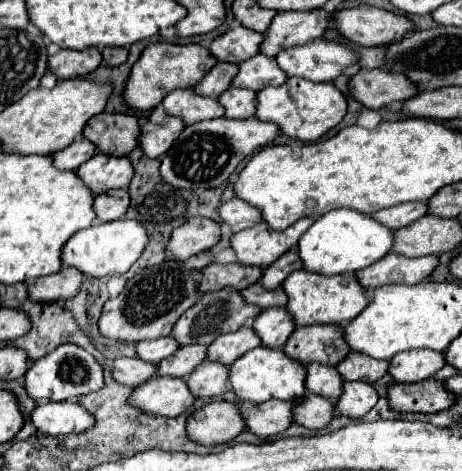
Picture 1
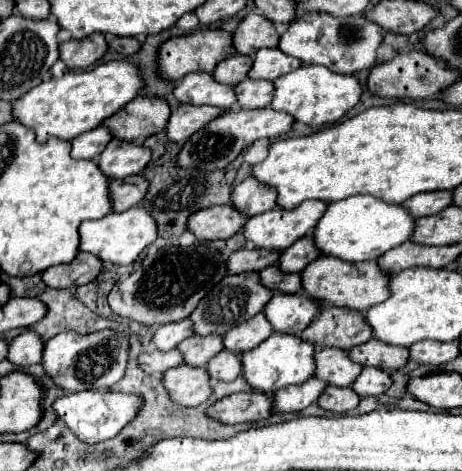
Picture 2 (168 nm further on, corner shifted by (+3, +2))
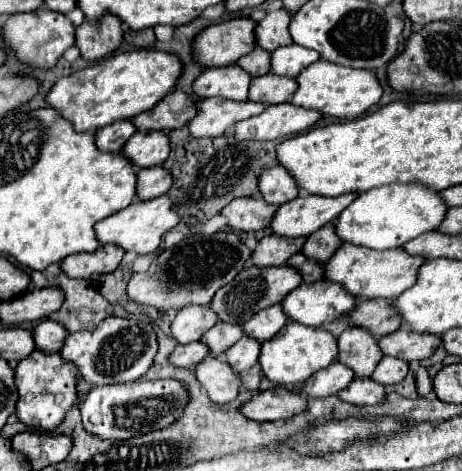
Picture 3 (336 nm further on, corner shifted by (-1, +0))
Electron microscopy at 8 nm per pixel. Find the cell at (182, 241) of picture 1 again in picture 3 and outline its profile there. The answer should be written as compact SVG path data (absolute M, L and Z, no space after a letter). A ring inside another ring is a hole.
M260 198L232 200L220 214L228 220L228 226L238 232L256 232L270 226L272 214L278 206L264 204Z

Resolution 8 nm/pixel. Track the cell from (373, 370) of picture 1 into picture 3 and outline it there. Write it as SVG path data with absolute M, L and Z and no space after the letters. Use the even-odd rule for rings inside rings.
M404 328L382 336L378 348L384 356L394 356L404 362L416 362L428 358L440 346L440 336L420 336L418 332L408 332Z

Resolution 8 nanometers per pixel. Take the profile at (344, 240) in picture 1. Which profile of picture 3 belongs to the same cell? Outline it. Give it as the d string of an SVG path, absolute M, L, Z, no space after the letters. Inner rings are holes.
M390 184L388 188L372 188L372 192L362 192L348 208L336 218L336 236L342 242L364 246L372 250L400 248L416 236L436 230L444 218L446 206L438 192L430 188L420 188L420 184Z

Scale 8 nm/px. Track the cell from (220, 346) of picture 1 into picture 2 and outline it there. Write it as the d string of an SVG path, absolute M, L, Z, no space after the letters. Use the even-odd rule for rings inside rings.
M256 314L254 318L234 326L226 336L224 336L224 348L234 350L234 352L246 352L264 342L272 334L272 326L266 322L264 314Z

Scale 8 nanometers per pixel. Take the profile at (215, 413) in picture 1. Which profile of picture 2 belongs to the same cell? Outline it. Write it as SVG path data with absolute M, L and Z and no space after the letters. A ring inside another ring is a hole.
M240 392L230 394L210 406L208 416L224 422L224 424L240 424L240 422L260 422L272 416L272 396L264 392Z

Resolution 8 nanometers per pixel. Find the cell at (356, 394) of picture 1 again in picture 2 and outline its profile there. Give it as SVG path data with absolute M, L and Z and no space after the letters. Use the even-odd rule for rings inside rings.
M366 366L360 376L356 378L356 382L352 384L352 388L362 396L378 396L378 394L384 394L388 388L392 386L392 378L386 370L380 370L380 368L372 368L372 366Z

